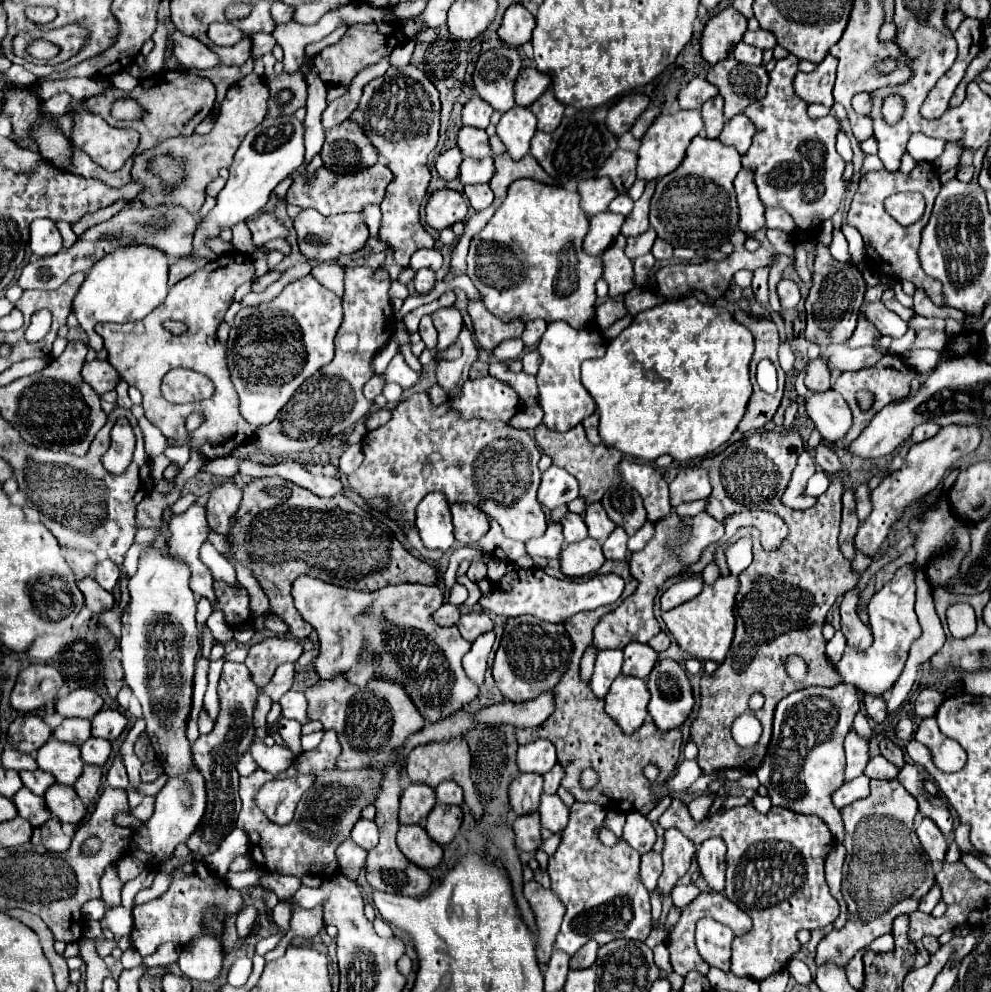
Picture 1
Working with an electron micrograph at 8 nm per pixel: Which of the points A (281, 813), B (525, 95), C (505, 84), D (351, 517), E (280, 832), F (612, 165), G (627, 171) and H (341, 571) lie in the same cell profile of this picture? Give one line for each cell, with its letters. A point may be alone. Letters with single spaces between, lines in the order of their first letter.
A
B
C
D H
E
F G

